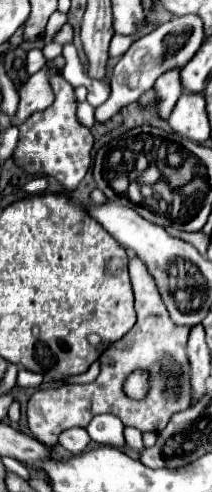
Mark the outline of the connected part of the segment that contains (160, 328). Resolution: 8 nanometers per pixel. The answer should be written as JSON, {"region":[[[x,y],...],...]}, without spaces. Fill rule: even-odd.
{"region":[[[131,259],[129,273],[137,311],[135,327],[123,339],[115,341],[109,349],[103,351],[103,355],[99,357],[101,373],[93,383],[61,385],[33,393],[27,403],[27,425],[37,441],[55,445],[61,431],[71,427],[87,427],[89,421],[99,413],[117,415],[123,425],[131,425],[141,433],[159,433],[161,429],[165,429],[173,413],[185,411],[193,403],[193,391],[189,385],[191,369],[187,359],[189,327],[173,325],[167,307],[163,305],[161,295],[155,287],[155,281],[141,259]],[[133,369],[149,369],[149,373],[153,373],[153,381],[149,381],[149,393],[141,401],[131,401],[121,389],[121,381],[125,381],[125,377],[129,377]]]}

